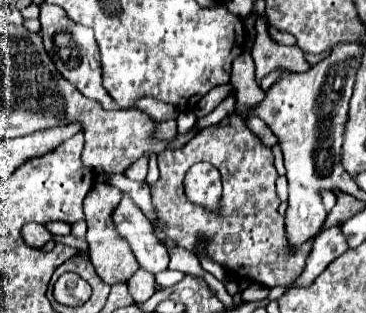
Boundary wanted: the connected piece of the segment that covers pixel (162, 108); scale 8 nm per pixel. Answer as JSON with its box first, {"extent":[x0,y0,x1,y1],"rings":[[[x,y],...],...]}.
{"extent":[133,98,178,122],"rings":[[[141,98],[137,100],[133,108],[140,108],[146,114],[154,116],[156,122],[164,122],[164,120],[176,118],[178,115],[176,107],[159,100],[152,100],[152,98]]]}

